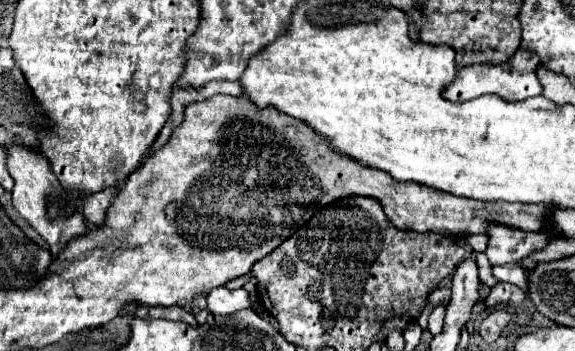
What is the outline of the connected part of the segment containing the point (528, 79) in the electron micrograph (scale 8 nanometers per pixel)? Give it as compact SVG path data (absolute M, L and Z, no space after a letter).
M519 48L507 64L501 64L501 66L475 64L471 68L461 68L457 72L455 84L451 84L451 88L447 88L447 92L443 92L443 96L447 96L447 100L471 100L471 98L477 98L483 94L497 94L503 100L523 100L523 98L539 96L541 84L535 76L537 68L539 68L539 56L533 54L531 50Z

